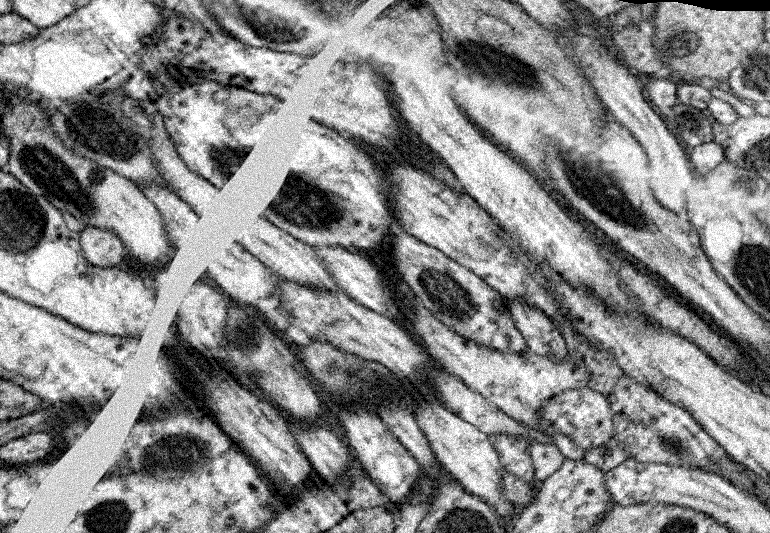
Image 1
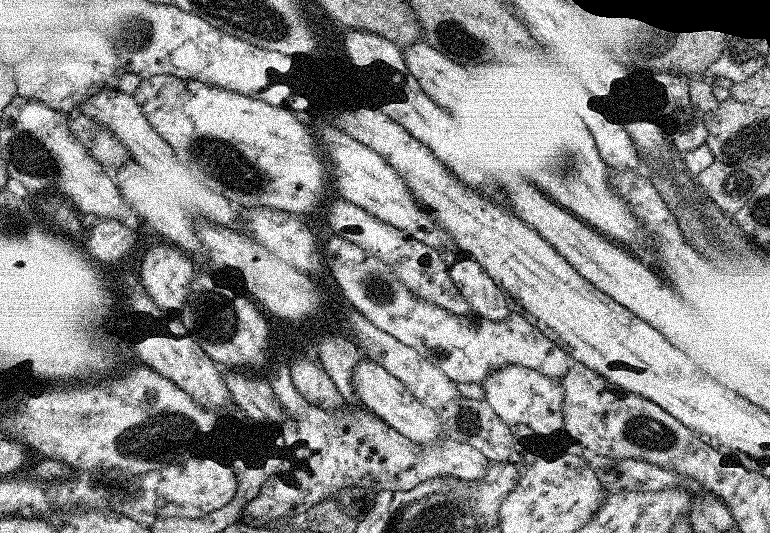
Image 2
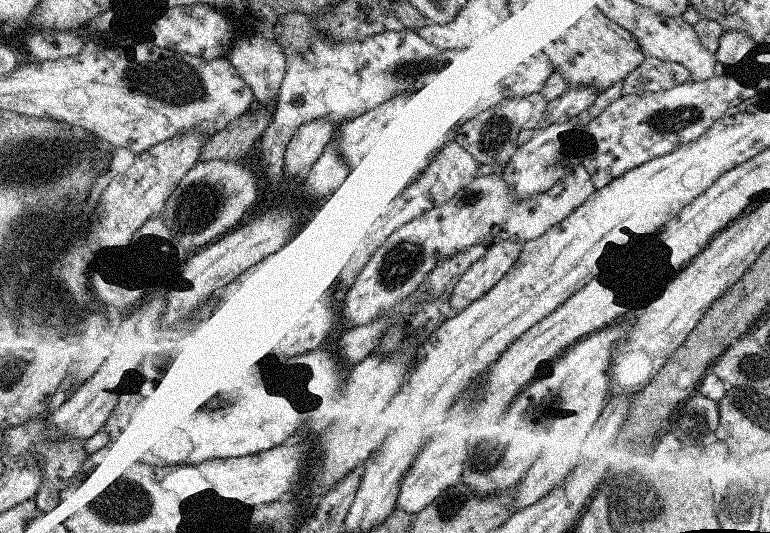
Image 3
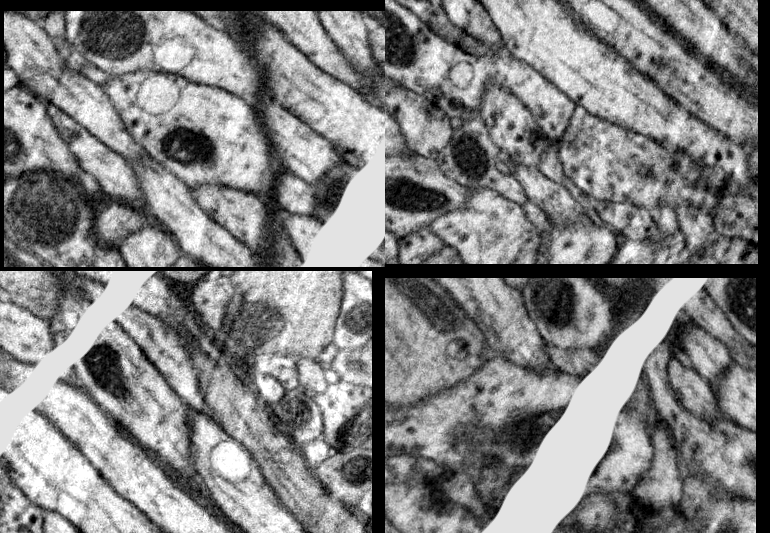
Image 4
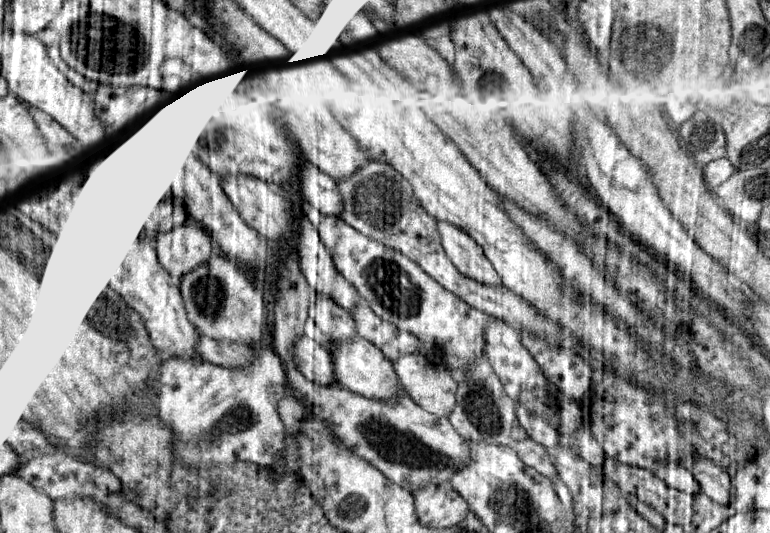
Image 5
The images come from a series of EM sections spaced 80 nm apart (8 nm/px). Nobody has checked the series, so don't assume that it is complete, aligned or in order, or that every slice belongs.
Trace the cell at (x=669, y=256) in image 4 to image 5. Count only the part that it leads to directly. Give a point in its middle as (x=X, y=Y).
(x=699, y=515)

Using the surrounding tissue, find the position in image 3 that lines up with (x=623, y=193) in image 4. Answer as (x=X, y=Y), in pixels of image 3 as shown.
(x=649, y=100)

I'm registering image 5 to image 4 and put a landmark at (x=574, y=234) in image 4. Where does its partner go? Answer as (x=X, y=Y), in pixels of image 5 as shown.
(x=600, y=503)

